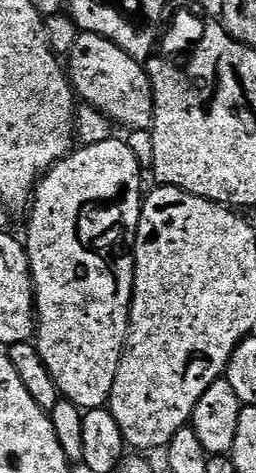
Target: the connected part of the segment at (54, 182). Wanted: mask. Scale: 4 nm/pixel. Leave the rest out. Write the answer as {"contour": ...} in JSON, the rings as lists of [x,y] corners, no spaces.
{"contour":[[[119,139],[104,143],[82,145],[66,154],[61,161],[54,162],[50,170],[39,180],[29,206],[30,226],[26,229],[24,244],[30,260],[30,275],[34,278],[34,304],[36,306],[36,344],[48,375],[52,375],[54,385],[65,400],[85,411],[103,408],[109,402],[112,383],[116,383],[116,371],[123,353],[126,352],[126,335],[130,331],[130,304],[134,294],[134,240],[138,234],[138,224],[142,214],[144,188],[142,189],[142,169],[138,157]]]}

